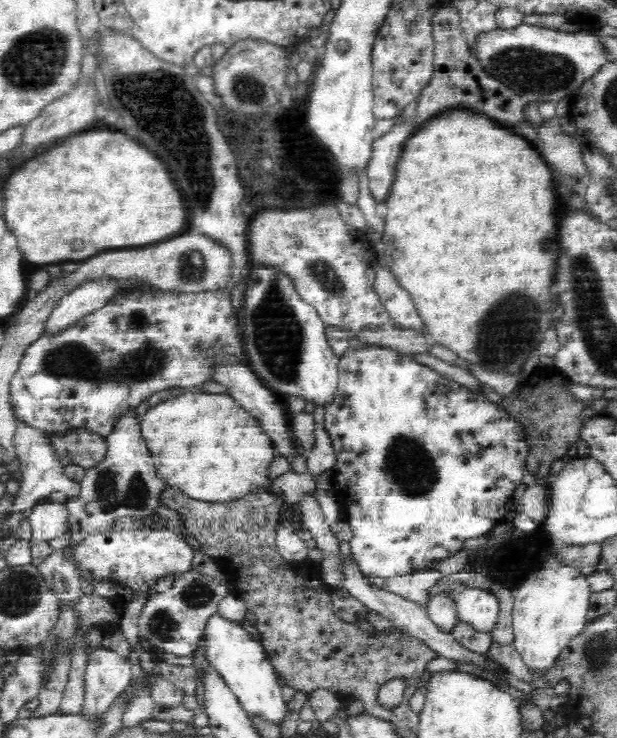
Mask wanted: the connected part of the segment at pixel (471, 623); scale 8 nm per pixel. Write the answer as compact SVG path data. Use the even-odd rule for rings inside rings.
M452 582L446 584L442 593L453 606L460 624L469 626L476 635L491 635L496 626L498 603L489 590Z

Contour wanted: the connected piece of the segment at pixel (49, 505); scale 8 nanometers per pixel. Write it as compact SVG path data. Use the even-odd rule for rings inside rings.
M50 500L42 501L33 506L28 518L32 536L44 542L62 536L68 528L65 505Z

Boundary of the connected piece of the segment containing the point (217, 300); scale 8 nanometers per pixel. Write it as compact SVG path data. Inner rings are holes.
M220 290L186 295L165 292L154 299L150 296L118 297L63 329L44 329L28 346L10 382L10 402L19 424L50 433L85 425L100 436L106 436L121 412L144 402L152 394L170 388L189 390L201 385L207 380L207 366L203 356L193 350L195 344L244 356L242 338L238 337L240 317L234 315L231 308L230 299Z

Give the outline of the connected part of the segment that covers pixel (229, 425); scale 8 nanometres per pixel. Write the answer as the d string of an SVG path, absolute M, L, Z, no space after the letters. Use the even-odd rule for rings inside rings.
M185 392L160 401L151 406L141 419L141 436L148 444L154 470L166 486L176 488L184 496L205 503L229 501L242 497L242 494L254 490L256 486L268 484L268 466L274 456L270 437L261 429L256 420L252 420L244 410L240 410L229 396L224 393Z

